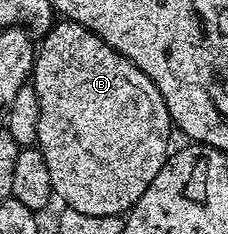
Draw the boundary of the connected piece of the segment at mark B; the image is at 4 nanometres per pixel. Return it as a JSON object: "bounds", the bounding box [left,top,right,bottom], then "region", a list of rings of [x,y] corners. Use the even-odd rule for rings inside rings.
{"bounds":[30,19,174,216],"region":[[[61,19],[53,23],[43,33],[38,51],[32,62],[30,83],[38,94],[38,138],[36,144],[46,158],[50,169],[50,182],[53,193],[65,201],[67,207],[78,210],[87,216],[120,216],[133,208],[146,194],[146,186],[154,182],[158,170],[168,161],[170,147],[168,139],[174,133],[174,125],[166,110],[166,102],[134,66],[118,50],[114,50],[98,34],[73,20]]]}

